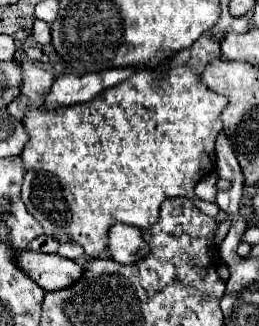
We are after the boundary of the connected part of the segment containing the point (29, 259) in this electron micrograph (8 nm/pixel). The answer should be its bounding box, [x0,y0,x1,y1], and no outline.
[16,251,84,291]

